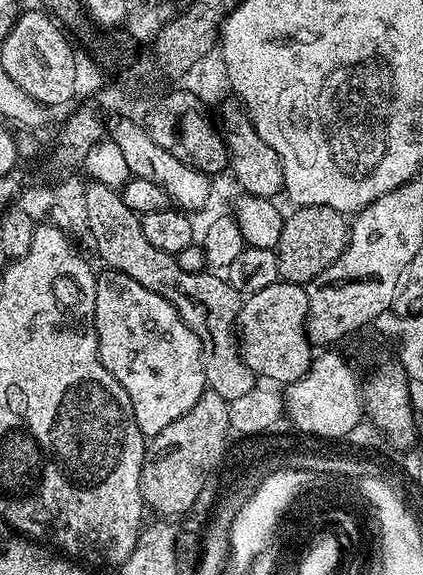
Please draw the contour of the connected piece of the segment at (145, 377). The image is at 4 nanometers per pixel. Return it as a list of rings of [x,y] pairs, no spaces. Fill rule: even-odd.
[[[105,269],[96,275],[96,335],[100,349],[100,363],[108,369],[126,388],[126,396],[130,396],[130,404],[134,408],[134,416],[138,420],[140,430],[146,436],[162,432],[166,424],[174,424],[178,416],[186,416],[190,408],[204,395],[204,365],[198,336],[180,319],[179,312],[168,301],[150,288],[142,288],[138,280],[130,280],[117,270]]]

